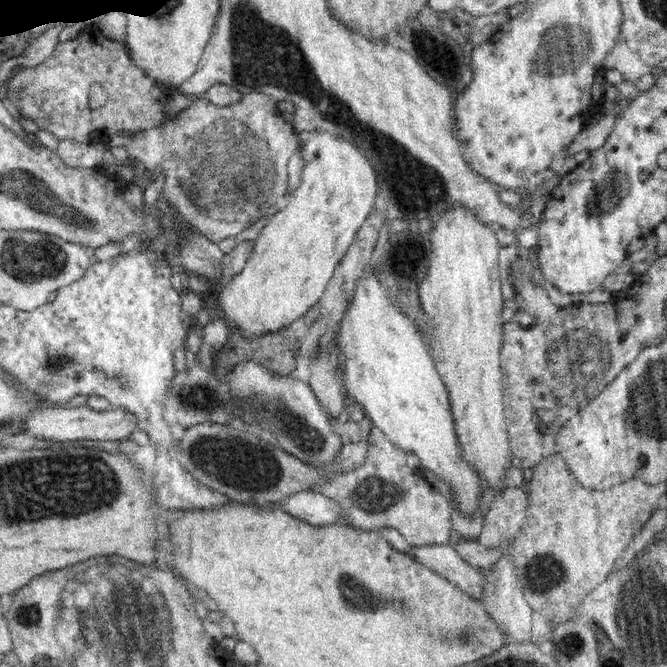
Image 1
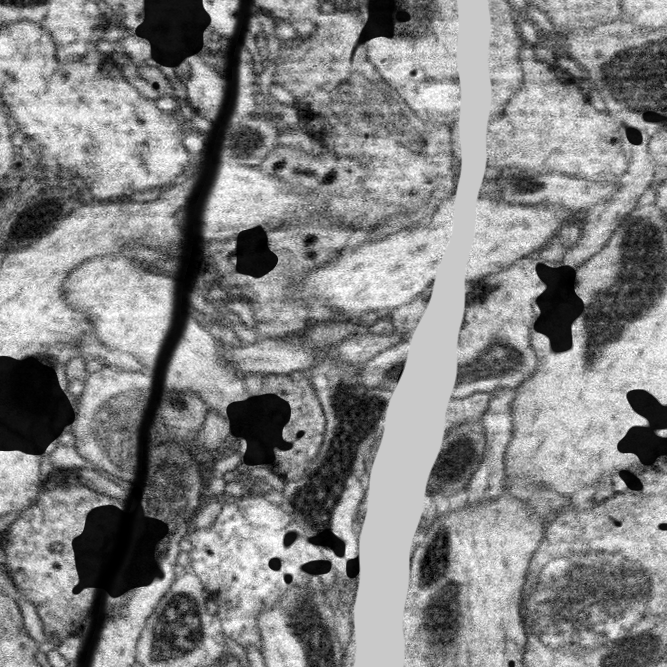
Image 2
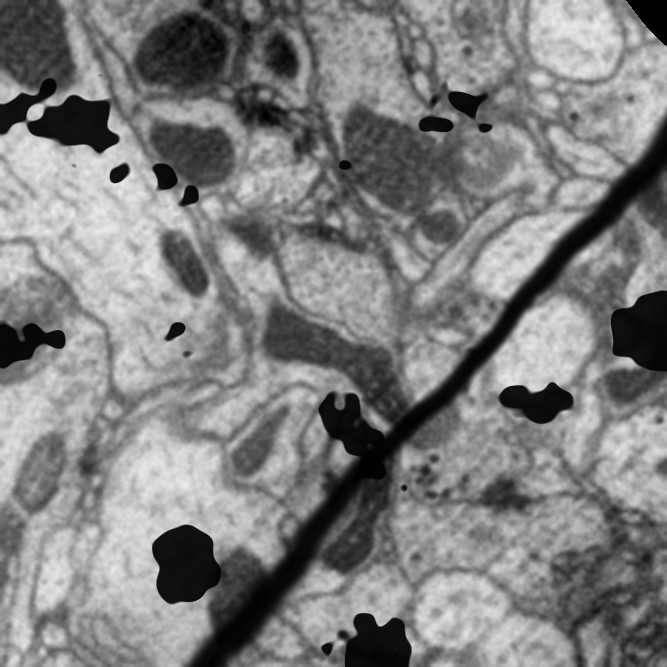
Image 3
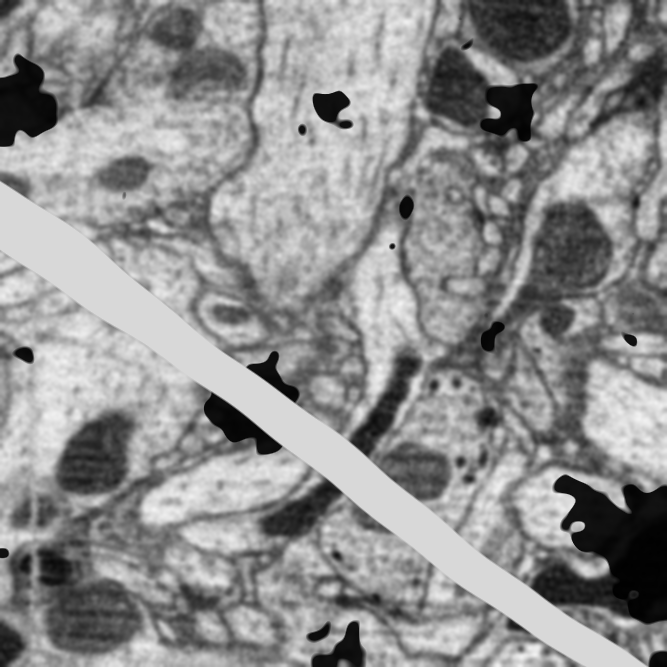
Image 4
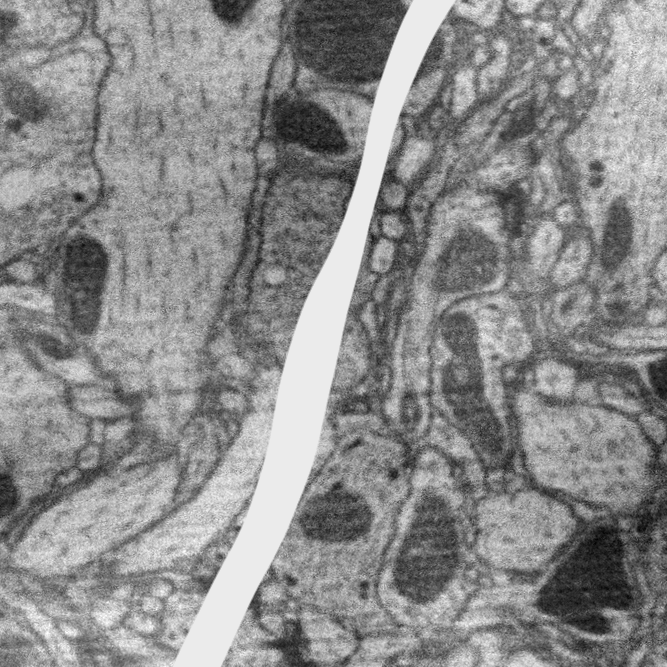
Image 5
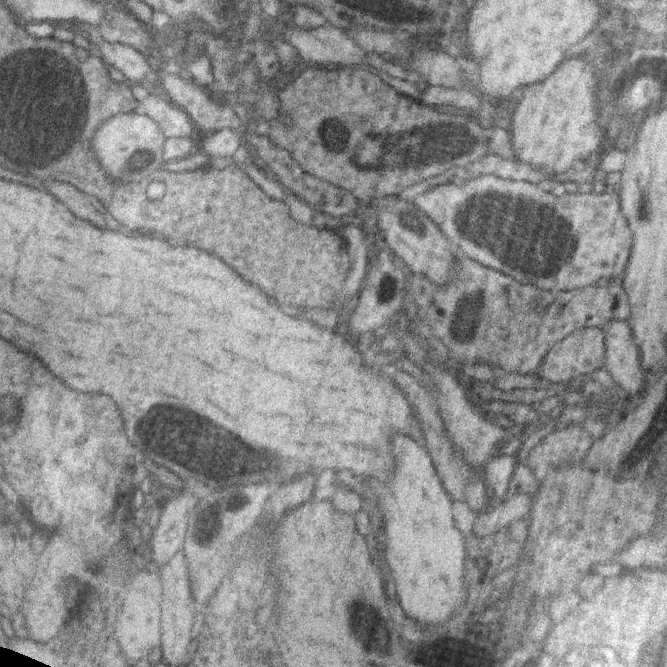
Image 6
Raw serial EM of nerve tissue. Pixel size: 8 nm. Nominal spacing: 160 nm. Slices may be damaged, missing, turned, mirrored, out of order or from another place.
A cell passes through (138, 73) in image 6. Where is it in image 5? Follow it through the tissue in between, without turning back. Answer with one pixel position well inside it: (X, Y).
(466, 100)

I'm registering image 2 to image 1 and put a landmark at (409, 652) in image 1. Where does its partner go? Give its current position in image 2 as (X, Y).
(657, 315)

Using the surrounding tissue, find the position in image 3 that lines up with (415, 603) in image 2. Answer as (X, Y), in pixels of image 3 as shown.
(155, 206)

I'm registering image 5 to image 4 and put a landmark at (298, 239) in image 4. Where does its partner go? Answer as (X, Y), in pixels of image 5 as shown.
(156, 264)

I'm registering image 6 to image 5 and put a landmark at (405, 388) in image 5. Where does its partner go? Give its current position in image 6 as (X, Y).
(363, 206)

